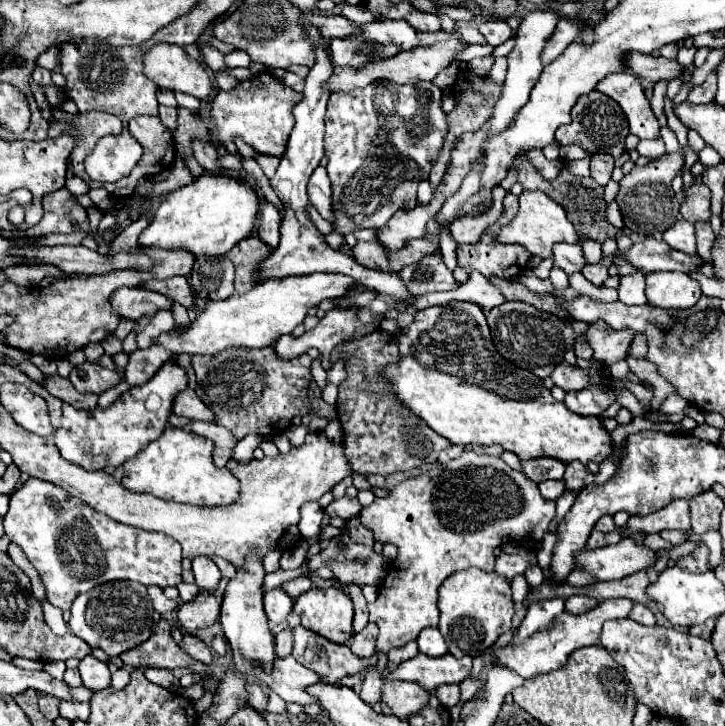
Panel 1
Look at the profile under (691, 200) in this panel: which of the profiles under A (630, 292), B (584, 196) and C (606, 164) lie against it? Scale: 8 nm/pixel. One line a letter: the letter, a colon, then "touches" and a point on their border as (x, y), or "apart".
A: apart
B: apart
C: apart

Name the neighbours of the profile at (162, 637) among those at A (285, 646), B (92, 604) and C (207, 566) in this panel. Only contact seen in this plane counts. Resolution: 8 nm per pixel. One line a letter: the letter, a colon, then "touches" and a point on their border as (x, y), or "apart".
A: apart
B: touches (140, 644)
C: apart

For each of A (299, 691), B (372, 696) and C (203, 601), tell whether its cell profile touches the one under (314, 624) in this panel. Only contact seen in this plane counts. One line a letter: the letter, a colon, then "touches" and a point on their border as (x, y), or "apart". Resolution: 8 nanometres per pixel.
A: apart
B: apart
C: apart

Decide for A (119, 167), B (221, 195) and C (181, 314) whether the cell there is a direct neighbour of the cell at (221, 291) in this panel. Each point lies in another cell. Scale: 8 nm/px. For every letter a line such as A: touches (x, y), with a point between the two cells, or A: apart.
A: apart
B: touches (210, 255)
C: apart

